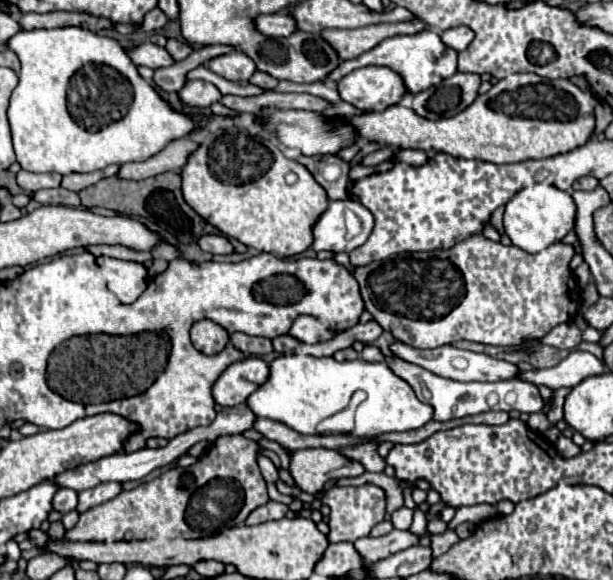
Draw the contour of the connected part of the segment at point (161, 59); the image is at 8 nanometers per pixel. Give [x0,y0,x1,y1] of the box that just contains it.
[130,42,174,70]

